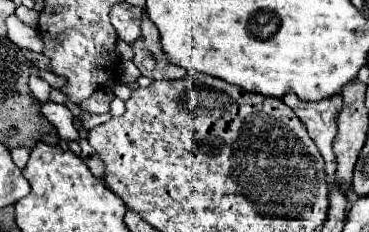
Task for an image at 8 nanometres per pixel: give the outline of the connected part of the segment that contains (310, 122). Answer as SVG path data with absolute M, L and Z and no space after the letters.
M286 93L284 103L300 117L304 127L308 129L308 135L314 139L316 147L320 149L324 161L326 161L326 183L332 185L334 171L336 171L336 157L332 151L332 141L336 137L336 119L342 107L342 97L332 95L322 101L310 103L296 99L294 93Z

